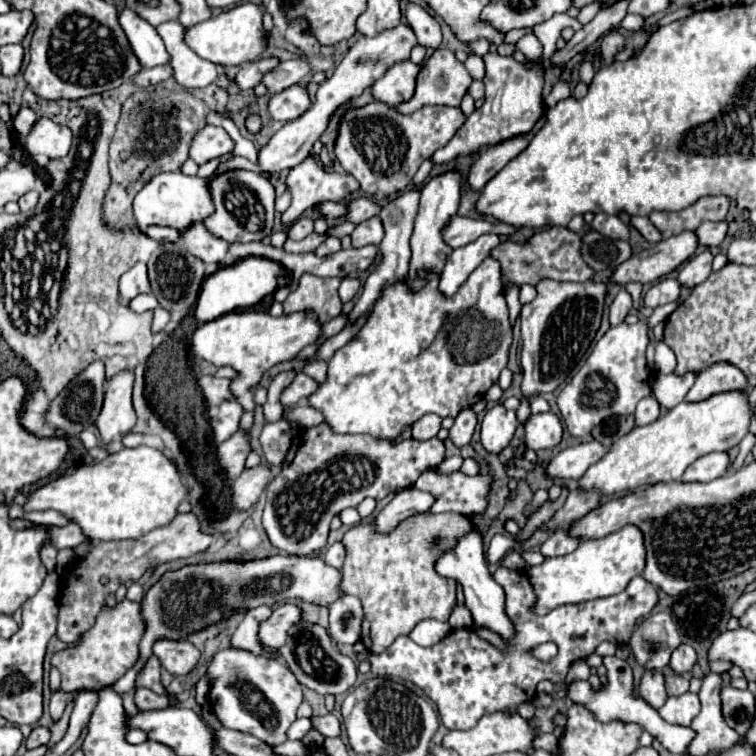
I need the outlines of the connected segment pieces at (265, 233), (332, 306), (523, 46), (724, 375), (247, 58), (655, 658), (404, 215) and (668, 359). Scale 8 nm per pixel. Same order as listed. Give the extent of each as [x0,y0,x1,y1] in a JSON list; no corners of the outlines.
[[204,170,274,242],[284,274,342,322],[516,34,542,60],[686,362,748,402],[184,2,270,66],[630,614,680,670],[350,188,420,320],[655,340,676,373]]

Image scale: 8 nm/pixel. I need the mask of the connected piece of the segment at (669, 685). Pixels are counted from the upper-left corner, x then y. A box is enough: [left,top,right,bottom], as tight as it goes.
[666,674,690,696]

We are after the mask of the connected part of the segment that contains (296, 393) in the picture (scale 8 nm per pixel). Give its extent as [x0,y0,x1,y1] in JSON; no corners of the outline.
[280,372,318,406]

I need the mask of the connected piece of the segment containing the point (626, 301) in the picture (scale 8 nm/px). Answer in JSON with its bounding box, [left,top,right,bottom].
[610,290,632,326]

